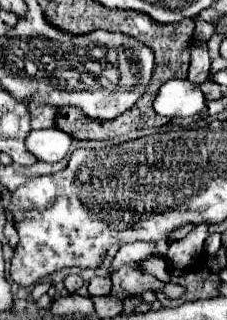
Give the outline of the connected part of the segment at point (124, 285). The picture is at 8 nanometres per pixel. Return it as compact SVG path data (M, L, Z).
M128 264L122 266L118 272L112 274L112 288L114 288L114 296L124 300L128 296L134 294L144 294L148 290L158 290L158 280L154 276L146 276L142 272L136 270L136 264Z

